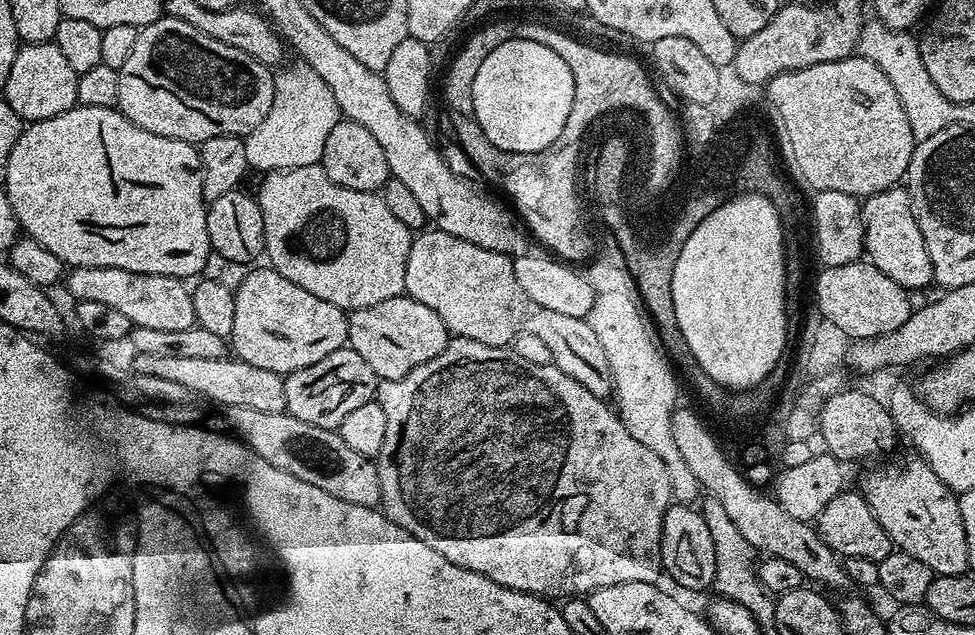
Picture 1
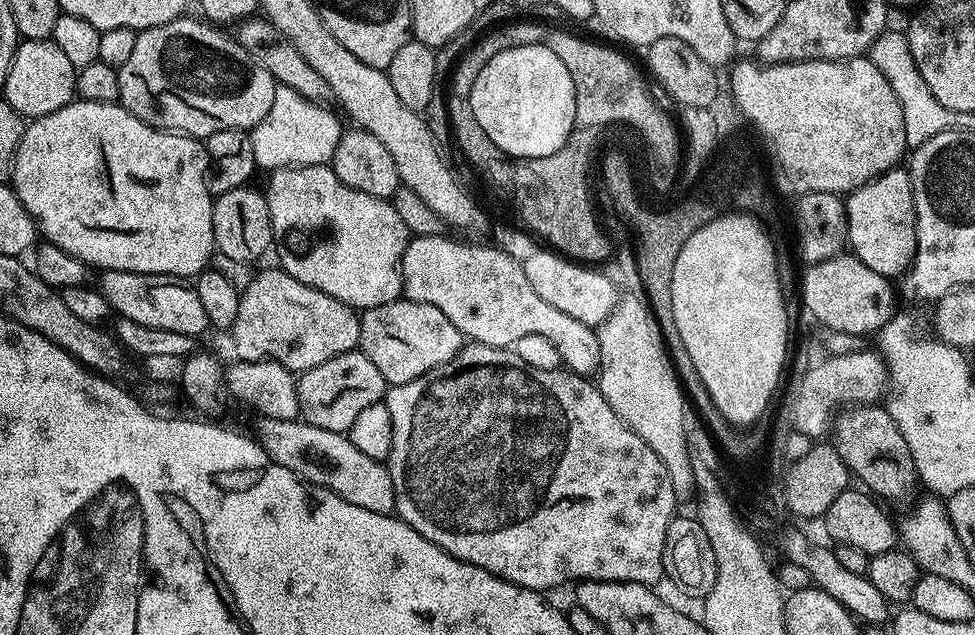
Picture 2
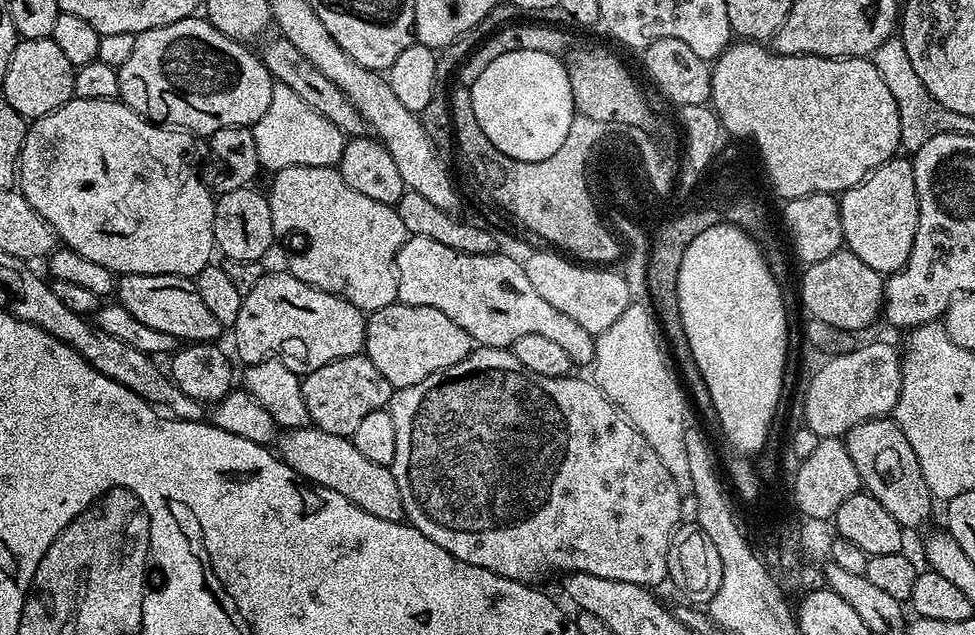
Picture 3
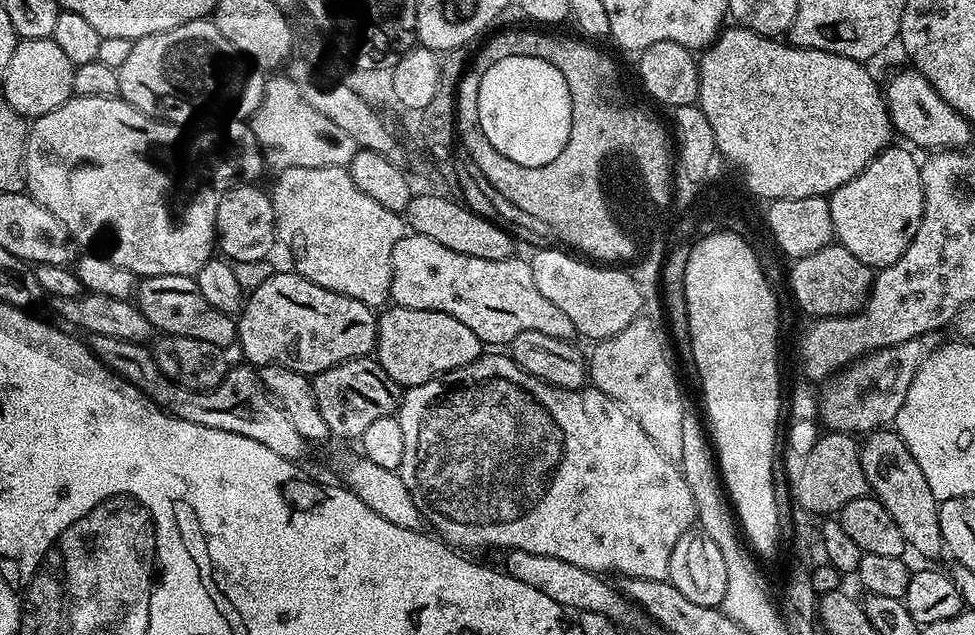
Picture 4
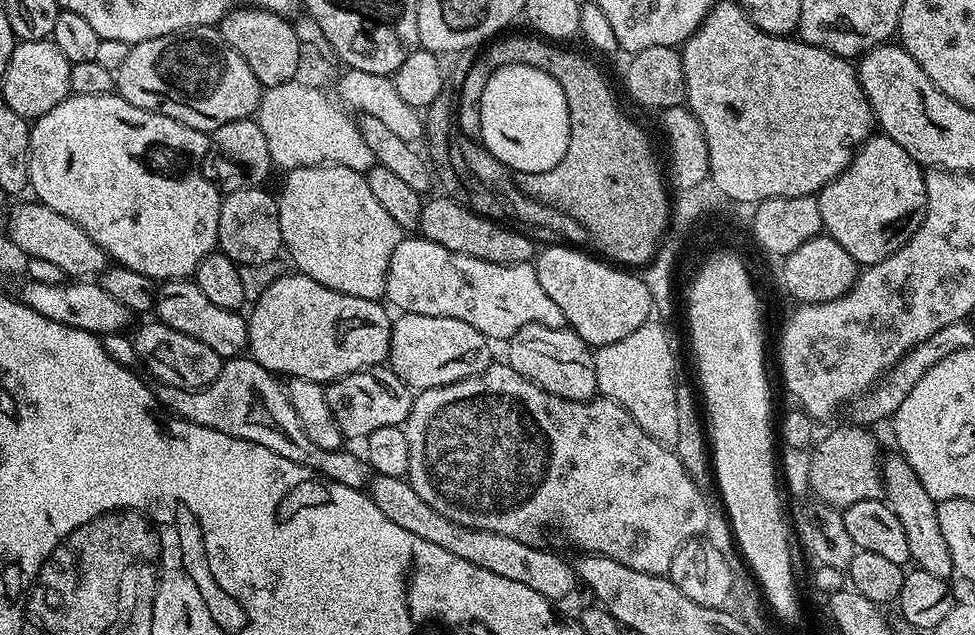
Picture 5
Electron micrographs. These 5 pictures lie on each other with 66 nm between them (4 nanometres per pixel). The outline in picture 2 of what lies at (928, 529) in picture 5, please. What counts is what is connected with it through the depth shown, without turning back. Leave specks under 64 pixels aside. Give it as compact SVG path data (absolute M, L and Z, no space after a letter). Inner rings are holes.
M852 406L841 411L835 417L830 436L849 473L855 479L857 476L869 493L896 500L906 495L912 487L917 487L918 477L910 446L906 446L906 438L902 438L902 430L898 430L894 418L890 418L887 407Z

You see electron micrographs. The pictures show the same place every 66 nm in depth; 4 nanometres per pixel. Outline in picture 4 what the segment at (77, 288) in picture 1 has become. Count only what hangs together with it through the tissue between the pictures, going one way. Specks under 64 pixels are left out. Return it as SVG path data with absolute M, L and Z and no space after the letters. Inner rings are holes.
M145 276L136 285L134 303L140 307L142 314L152 323L153 329L164 336L185 336L186 338L202 339L213 343L223 350L230 349L238 340L238 324L235 319L222 310L214 310L206 298L202 298L202 290L198 290L195 279L191 276Z

